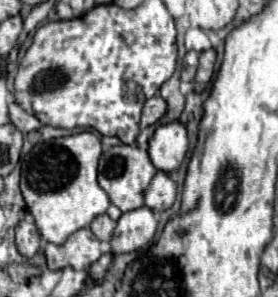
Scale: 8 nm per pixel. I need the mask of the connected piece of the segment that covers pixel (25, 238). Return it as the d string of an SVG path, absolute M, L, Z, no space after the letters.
M20 220L16 224L16 248L18 248L18 252L30 258L38 252L38 246L40 246L40 234L38 234L36 226L28 220Z

